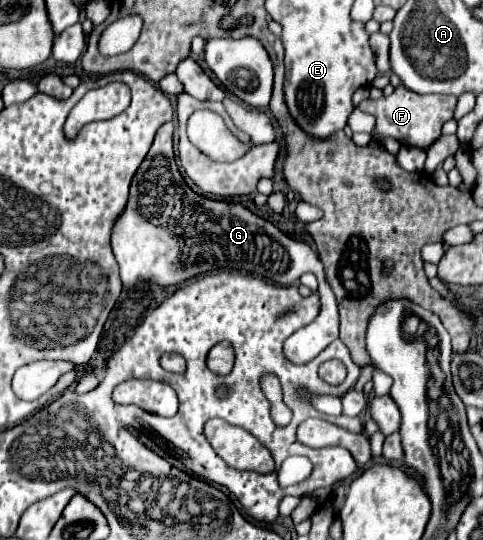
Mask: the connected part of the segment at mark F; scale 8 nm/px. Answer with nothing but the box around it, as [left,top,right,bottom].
[359,86,457,148]

